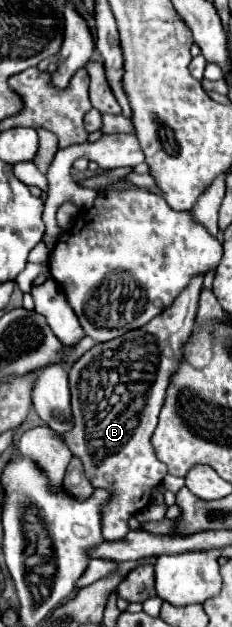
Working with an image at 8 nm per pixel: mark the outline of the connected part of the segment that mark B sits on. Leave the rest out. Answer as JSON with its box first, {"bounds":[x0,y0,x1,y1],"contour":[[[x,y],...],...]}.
{"bounds":[63,277,203,541],"contour":[[[195,277],[187,291],[183,291],[171,307],[167,307],[163,313],[159,313],[151,323],[127,331],[127,335],[121,335],[119,339],[111,339],[107,343],[97,343],[91,347],[83,357],[79,357],[71,371],[69,371],[69,387],[71,387],[71,405],[73,405],[73,417],[75,427],[67,433],[63,433],[63,441],[71,449],[73,455],[77,455],[83,461],[85,475],[91,481],[93,487],[103,487],[113,493],[111,503],[103,511],[103,537],[105,541],[119,541],[127,535],[129,519],[145,509],[151,499],[151,489],[167,475],[167,467],[155,457],[155,451],[149,443],[155,427],[157,417],[163,405],[165,389],[169,383],[169,377],[177,371],[183,343],[187,341],[197,313],[199,293],[201,293],[203,277]]]}

